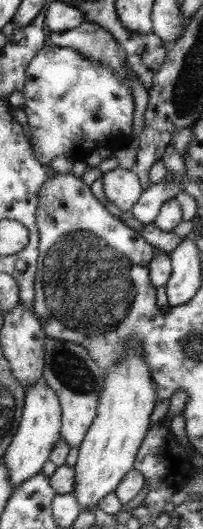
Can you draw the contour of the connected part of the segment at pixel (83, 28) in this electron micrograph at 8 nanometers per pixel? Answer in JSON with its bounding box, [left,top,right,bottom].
[46,21,132,91]

